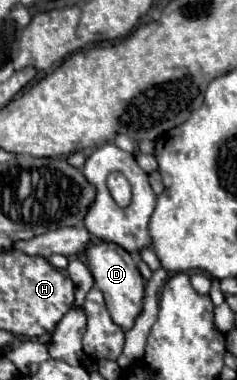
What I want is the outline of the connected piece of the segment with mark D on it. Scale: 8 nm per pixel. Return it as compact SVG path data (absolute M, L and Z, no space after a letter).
M93 241L85 253L89 259L89 271L95 277L95 287L103 291L105 305L111 319L127 333L135 325L139 313L143 311L143 299L145 299L145 281L137 269L137 263L125 249L121 249L115 243Z

